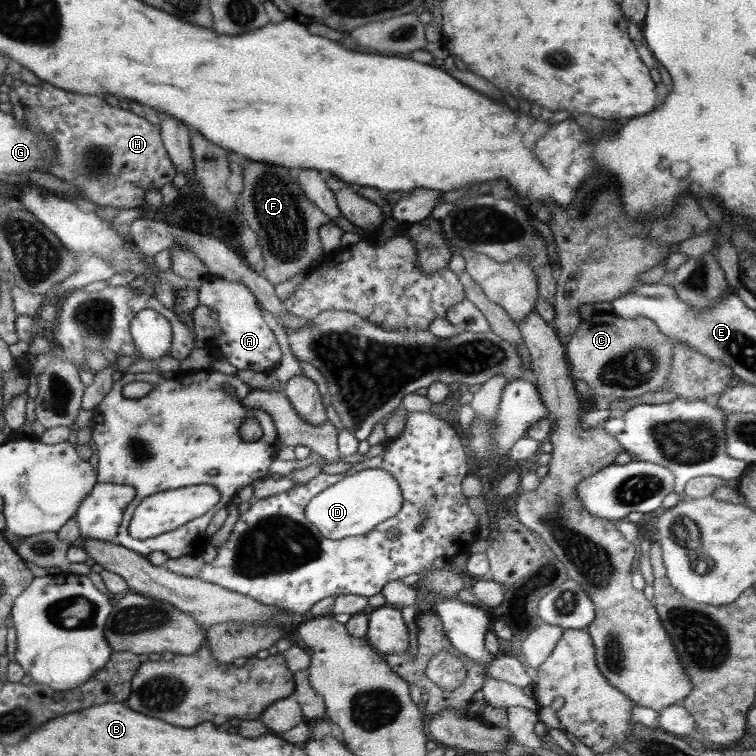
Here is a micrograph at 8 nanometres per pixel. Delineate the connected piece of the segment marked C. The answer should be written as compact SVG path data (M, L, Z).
M612 310L596 312L586 320L579 320L578 328L564 345L571 379L582 379L590 387L591 394L612 400L662 391L674 356L674 343L654 321L640 315L622 318Z

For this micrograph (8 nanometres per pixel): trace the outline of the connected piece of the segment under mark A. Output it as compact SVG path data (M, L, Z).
M205 278L198 288L199 304L204 304L217 318L222 334L213 337L208 348L212 355L220 356L236 366L237 370L272 372L280 359L282 350L274 332L262 318L256 298L244 284L218 278Z

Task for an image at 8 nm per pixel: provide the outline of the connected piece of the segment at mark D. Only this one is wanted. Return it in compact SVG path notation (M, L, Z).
M369 468L341 478L310 500L304 514L330 540L368 533L376 525L392 518L402 508L402 491L390 472Z

